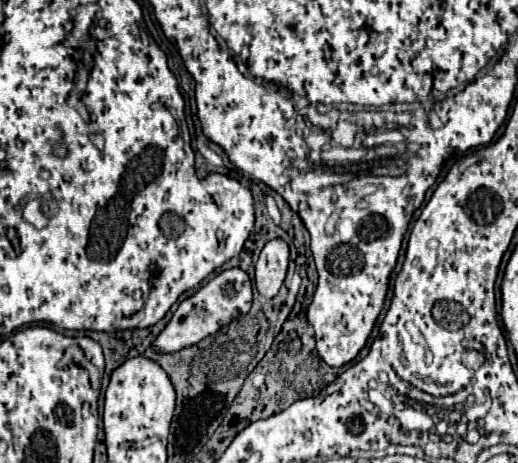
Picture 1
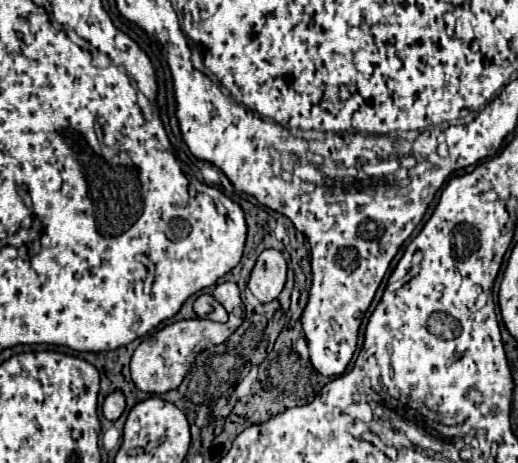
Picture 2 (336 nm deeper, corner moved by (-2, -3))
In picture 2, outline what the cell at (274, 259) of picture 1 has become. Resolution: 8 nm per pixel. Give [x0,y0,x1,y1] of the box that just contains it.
[249,250,287,302]

